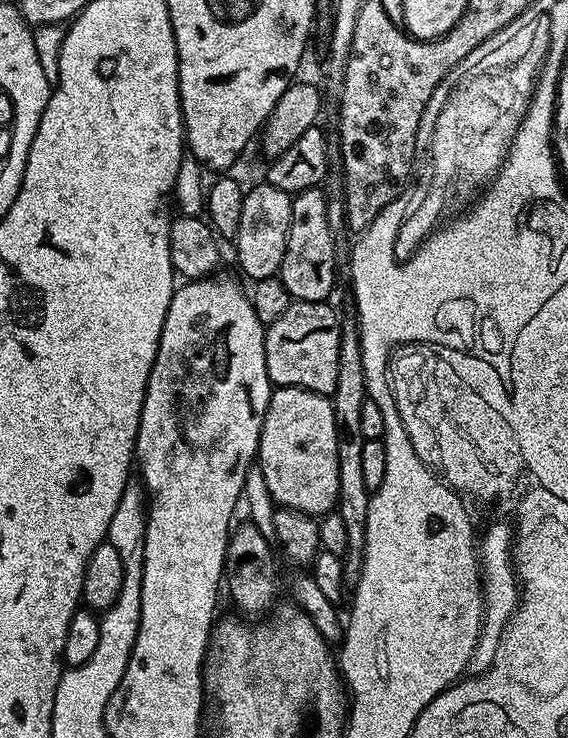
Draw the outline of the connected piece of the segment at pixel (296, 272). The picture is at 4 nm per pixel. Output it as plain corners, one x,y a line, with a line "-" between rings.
318,187
295,193
292,196
286,254
278,273
293,301
305,300
318,304
329,299
328,295
336,284
336,240
328,221
328,197
325,189

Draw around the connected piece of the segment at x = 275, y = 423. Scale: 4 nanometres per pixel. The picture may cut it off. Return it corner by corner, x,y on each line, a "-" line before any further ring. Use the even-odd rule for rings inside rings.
277,387
272,393
260,435
258,465
270,494
281,508
293,508
314,517
327,516
338,498
338,434
332,401
305,388

